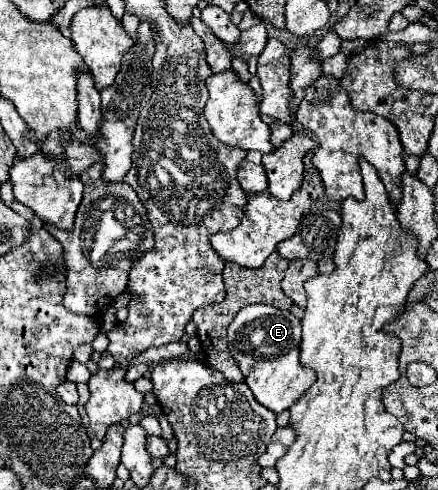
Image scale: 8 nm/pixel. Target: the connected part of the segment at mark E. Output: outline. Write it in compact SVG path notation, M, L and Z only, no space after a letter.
M248 305L240 309L228 327L228 349L246 377L246 385L254 397L274 413L290 409L300 393L312 385L316 373L300 365L300 319L290 311L276 309L270 305Z

